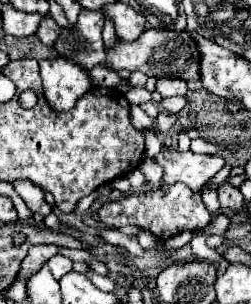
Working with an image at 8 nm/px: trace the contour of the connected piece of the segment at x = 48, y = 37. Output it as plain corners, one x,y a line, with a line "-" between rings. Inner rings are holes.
48,17
46,21
42,21
42,25
40,25
40,29
38,29
38,39
46,45
46,47
50,47
50,45
54,45
54,41
58,41
58,33
60,33
62,29
56,25
56,21
52,19
52,17

